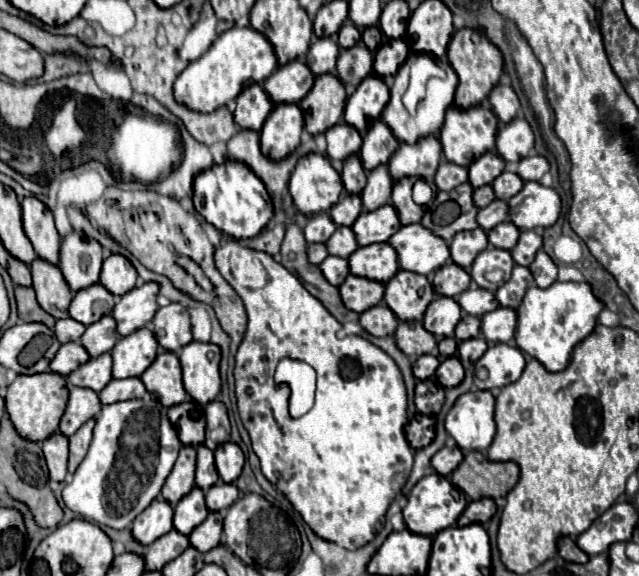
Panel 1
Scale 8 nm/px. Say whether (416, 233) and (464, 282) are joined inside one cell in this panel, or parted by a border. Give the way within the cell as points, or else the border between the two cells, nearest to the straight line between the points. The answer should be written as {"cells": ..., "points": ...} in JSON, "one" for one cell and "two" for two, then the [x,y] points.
{"cells":"two","points":[[431,276],[433,273],[436,273],[436,270],[438,270],[438,268],[442,268],[442,266],[445,266],[447,263],[450,263],[451,261]]}

